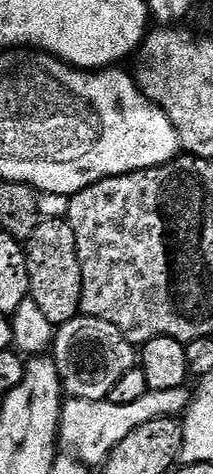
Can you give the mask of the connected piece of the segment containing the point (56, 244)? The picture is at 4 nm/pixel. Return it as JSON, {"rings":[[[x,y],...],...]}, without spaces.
{"rings":[[[44,219],[26,242],[28,258],[28,292],[30,299],[46,314],[54,327],[81,316],[82,271],[74,231],[66,219]]]}

